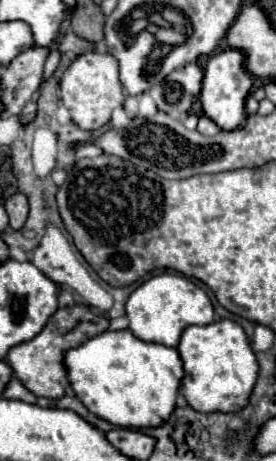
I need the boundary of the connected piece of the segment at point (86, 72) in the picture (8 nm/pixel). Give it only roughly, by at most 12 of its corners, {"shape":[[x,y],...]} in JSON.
{"shape":[[78,56],[60,80],[82,130],[100,130],[124,106],[118,60]]}

